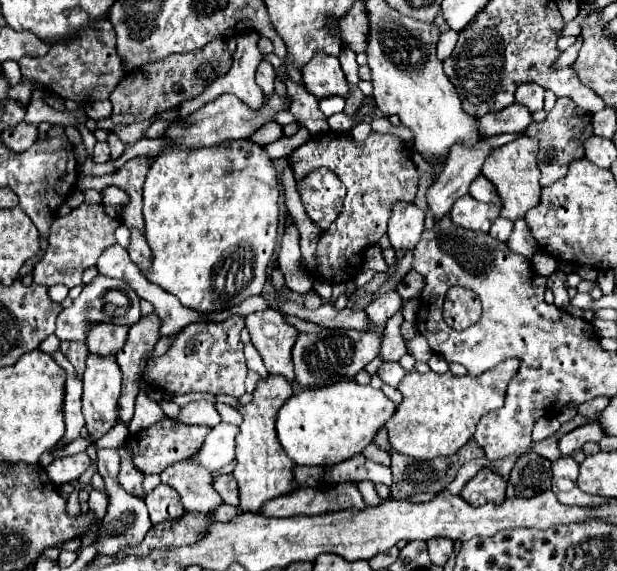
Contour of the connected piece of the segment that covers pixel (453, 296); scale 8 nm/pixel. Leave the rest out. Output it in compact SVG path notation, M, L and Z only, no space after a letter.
M451 288L447 292L445 304L443 304L443 318L451 328L465 330L467 326L479 320L479 314L481 314L481 306L473 290Z

